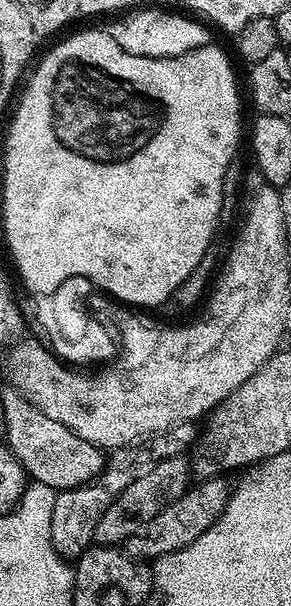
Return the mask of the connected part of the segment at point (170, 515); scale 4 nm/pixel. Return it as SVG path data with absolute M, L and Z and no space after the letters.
M205 477L194 482L184 495L180 495L174 503L168 503L163 510L155 513L155 517L151 517L151 521L147 521L147 525L142 525L137 532L131 533L131 537L127 537L123 545L125 554L138 561L156 561L167 553L175 553L191 545L191 541L198 539L220 519L230 494L231 483L225 477Z

